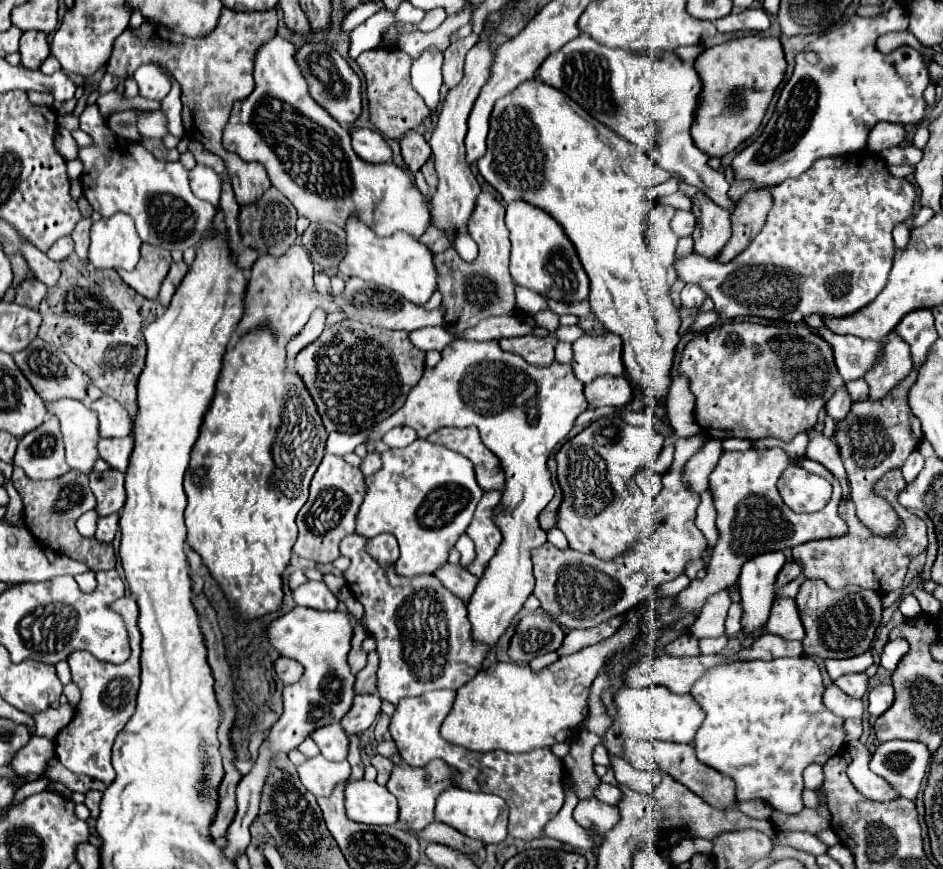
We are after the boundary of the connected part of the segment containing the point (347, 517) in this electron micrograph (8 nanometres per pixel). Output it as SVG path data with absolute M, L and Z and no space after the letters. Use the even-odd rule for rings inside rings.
M326 453L312 479L310 497L296 517L300 533L294 543L294 553L318 565L332 563L340 555L338 551L340 541L346 535L354 533L356 529L356 515L364 495L366 495L366 483L362 471L358 467L352 467L338 455Z

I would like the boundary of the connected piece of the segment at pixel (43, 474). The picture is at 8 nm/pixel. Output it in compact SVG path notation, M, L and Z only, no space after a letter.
M48 415L48 419L38 429L26 433L26 437L20 439L12 465L24 469L24 473L34 481L36 479L56 479L70 469L64 461L64 441L62 441L58 419L54 415Z

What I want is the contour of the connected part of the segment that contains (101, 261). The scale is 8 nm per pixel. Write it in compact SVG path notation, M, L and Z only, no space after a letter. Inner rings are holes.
M116 213L92 225L92 245L88 259L94 267L134 269L140 259L140 237L130 215Z

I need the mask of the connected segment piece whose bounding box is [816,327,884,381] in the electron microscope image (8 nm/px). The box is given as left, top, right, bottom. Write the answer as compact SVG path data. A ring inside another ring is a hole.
M826 327L818 329L816 333L822 339L830 341L830 345L834 349L834 359L836 359L838 371L844 377L844 381L862 379L872 369L872 365L878 363L882 349L884 349L882 343L862 341L862 339L850 337L850 335L836 335Z

